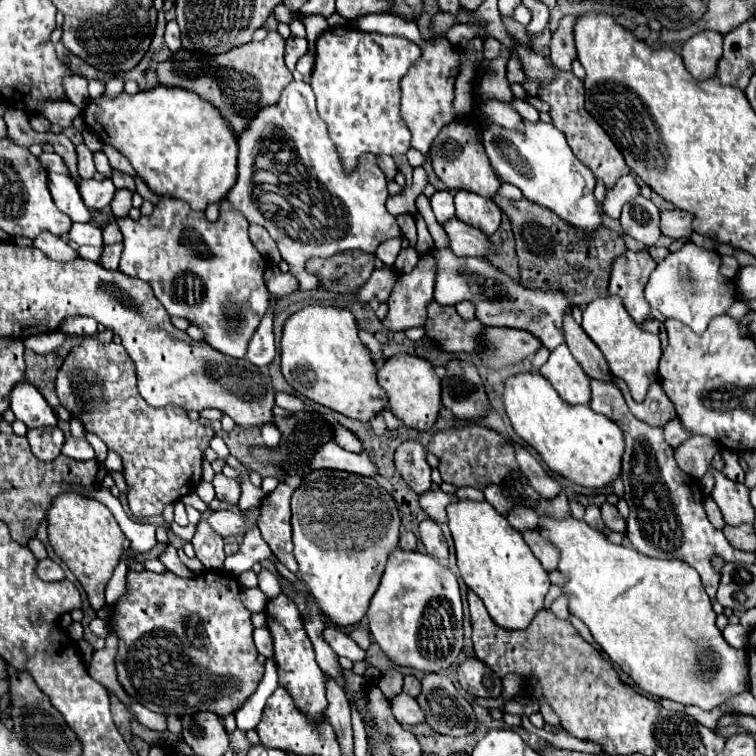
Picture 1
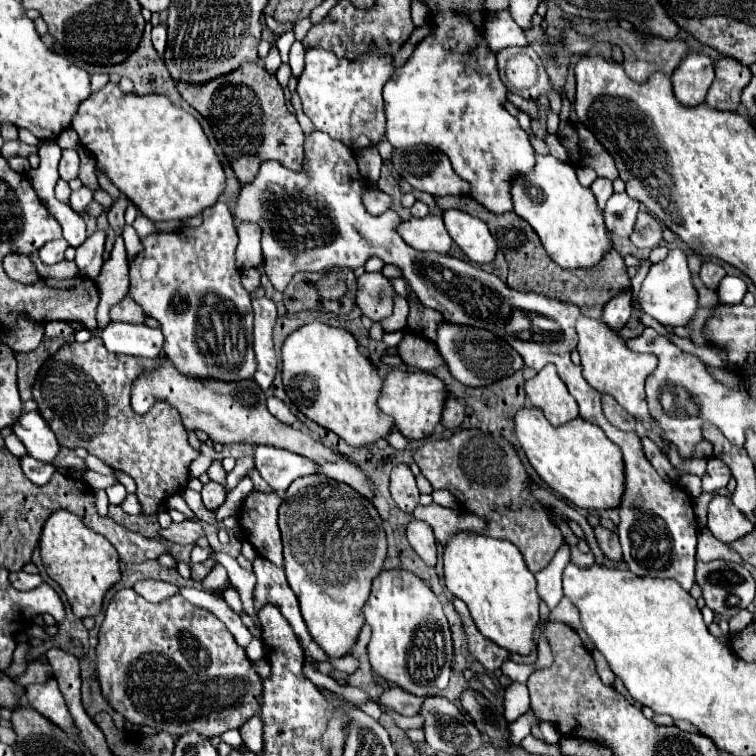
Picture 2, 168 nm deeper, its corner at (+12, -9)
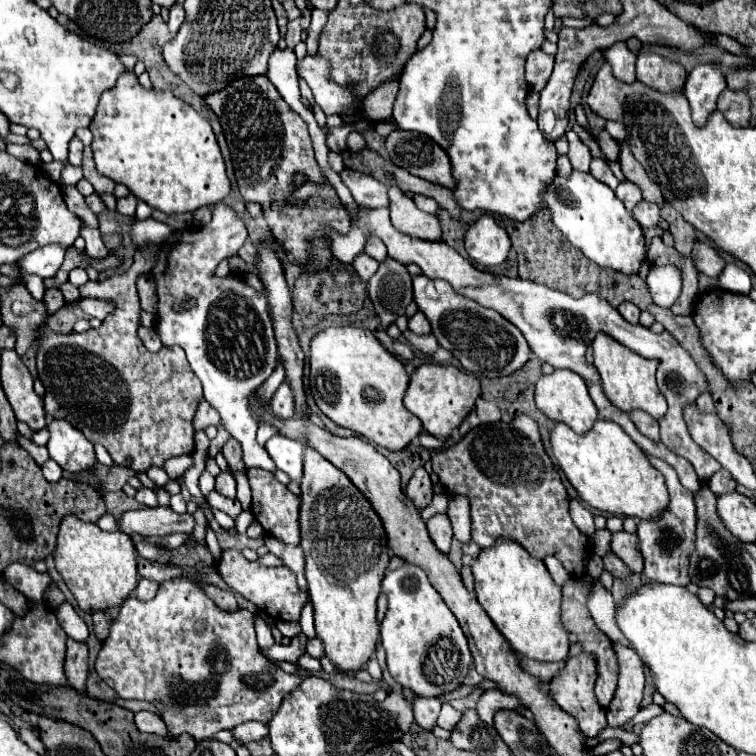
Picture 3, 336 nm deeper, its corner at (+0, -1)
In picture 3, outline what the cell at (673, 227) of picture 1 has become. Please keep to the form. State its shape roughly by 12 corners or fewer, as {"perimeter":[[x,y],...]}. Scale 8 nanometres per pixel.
{"perimeter":[[642,200],[632,216],[642,228],[656,228],[660,208]]}

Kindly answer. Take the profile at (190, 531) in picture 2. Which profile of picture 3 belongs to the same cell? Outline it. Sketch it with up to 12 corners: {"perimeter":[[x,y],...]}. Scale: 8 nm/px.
{"perimeter":[[140,508],[118,530],[142,538],[192,532],[194,518],[172,508]]}

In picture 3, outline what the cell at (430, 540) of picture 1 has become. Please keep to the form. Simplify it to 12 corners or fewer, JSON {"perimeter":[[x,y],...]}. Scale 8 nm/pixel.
{"perimeter":[[446,514],[426,522],[430,538],[440,552],[450,552],[452,526]]}

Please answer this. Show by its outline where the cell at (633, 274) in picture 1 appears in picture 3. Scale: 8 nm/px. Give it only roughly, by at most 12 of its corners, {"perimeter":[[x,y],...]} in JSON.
{"perimeter":[[620,304],[618,312],[630,324],[638,324],[640,310],[634,304]]}

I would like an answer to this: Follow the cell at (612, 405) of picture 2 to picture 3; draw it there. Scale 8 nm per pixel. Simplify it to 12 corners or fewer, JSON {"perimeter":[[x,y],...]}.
{"perimeter":[[642,410],[630,420],[650,440],[660,440],[658,422]]}

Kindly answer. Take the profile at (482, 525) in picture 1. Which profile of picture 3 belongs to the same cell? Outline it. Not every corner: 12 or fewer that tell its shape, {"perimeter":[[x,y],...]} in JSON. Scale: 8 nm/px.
{"perimeter":[[498,540],[472,566],[480,606],[518,654],[560,662],[562,588]]}

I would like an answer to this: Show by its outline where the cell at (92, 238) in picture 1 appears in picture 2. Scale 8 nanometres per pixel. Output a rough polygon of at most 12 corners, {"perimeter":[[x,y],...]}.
{"perimeter":[[64,238],[52,240],[40,248],[40,260],[60,262],[68,248]]}

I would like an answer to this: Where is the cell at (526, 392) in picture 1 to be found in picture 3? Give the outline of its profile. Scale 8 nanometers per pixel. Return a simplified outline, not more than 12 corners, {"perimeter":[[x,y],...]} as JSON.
{"perimeter":[[554,424],[568,482],[592,508],[658,520],[664,476],[618,424]]}

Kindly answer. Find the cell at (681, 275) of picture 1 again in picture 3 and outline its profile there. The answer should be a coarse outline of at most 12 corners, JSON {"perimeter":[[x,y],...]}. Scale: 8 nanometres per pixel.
{"perimeter":[[650,266],[646,276],[654,304],[670,308],[682,288],[682,272]]}

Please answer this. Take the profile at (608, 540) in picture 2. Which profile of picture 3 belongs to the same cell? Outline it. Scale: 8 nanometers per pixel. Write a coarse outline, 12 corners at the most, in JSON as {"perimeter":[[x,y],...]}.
{"perimeter":[[612,534],[612,552],[636,574],[644,562],[636,534]]}

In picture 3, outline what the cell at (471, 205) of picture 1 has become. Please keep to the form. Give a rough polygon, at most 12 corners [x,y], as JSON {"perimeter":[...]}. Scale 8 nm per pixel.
{"perimeter":[[492,216],[466,232],[466,252],[482,266],[506,260],[510,238]]}

